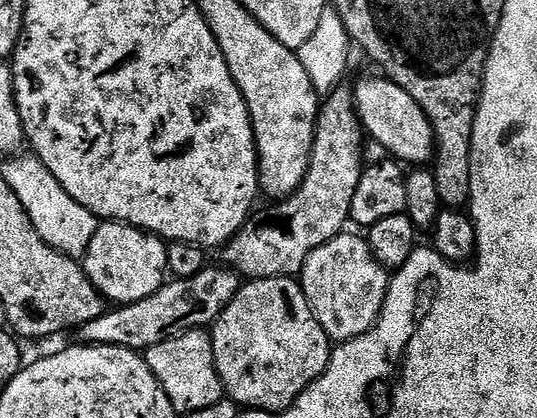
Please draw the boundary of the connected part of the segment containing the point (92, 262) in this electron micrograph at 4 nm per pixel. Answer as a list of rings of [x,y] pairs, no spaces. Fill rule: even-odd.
[[[103,221],[93,233],[93,241],[89,241],[81,266],[108,304],[136,303],[149,297],[149,293],[157,293],[157,289],[168,282],[167,243],[158,235],[151,235],[128,223]]]

